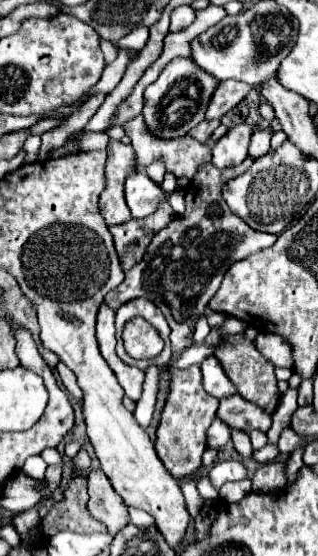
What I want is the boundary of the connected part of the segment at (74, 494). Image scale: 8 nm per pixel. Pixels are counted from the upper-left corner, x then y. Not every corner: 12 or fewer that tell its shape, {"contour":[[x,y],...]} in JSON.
{"contour":[[73,476],[58,502],[38,526],[50,538],[70,530],[106,532],[88,510],[87,480]]}

